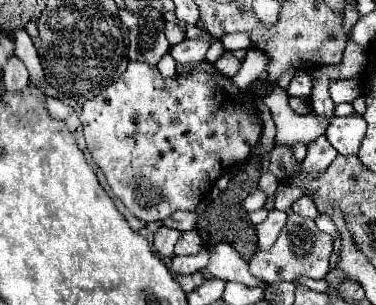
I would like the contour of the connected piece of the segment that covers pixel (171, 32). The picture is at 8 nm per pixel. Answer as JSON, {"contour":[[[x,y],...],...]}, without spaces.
{"contour":[[[167,22],[165,34],[167,34],[169,44],[173,44],[173,46],[175,46],[175,42],[183,42],[183,40],[187,38],[187,36],[185,36],[185,30],[183,30],[179,24],[173,24],[173,22]]]}

